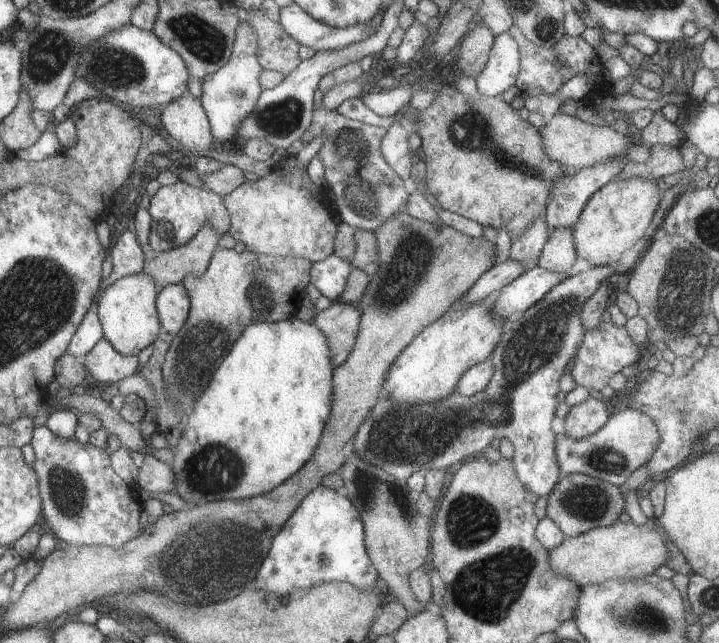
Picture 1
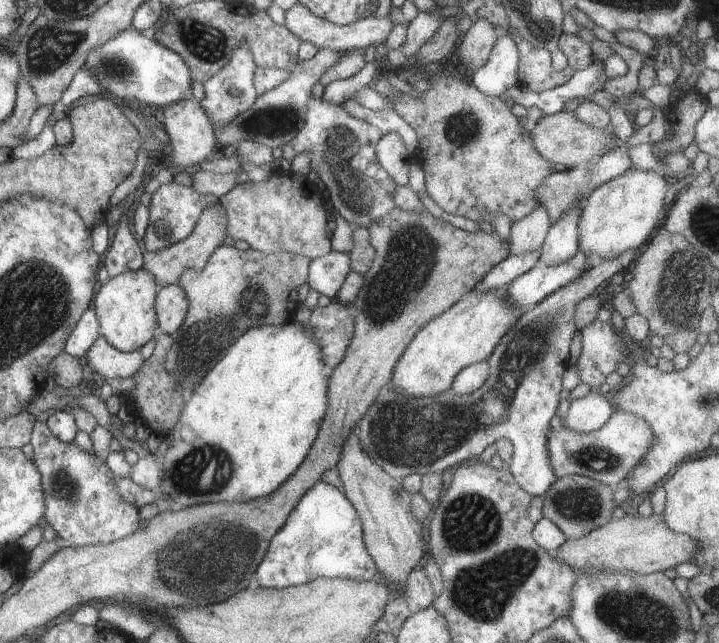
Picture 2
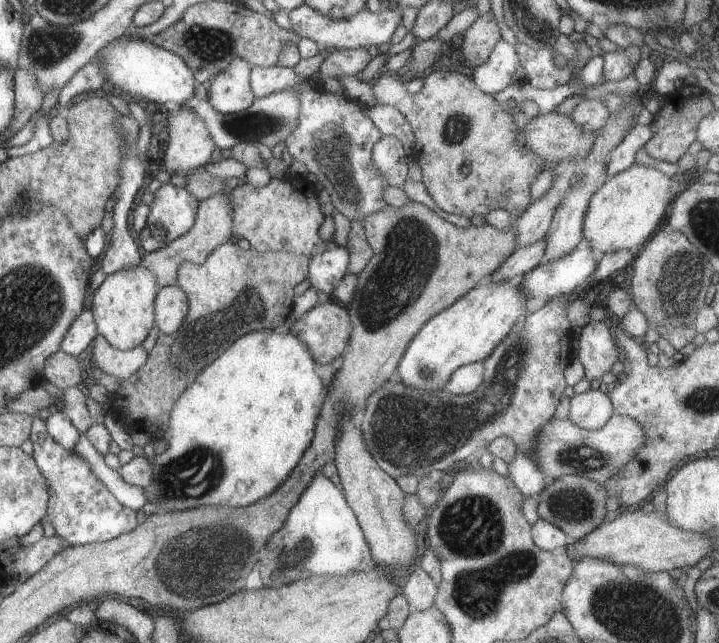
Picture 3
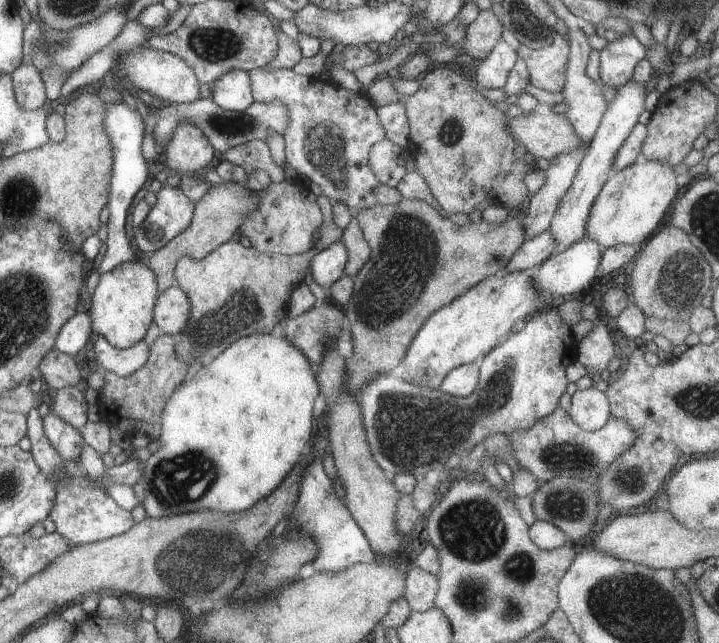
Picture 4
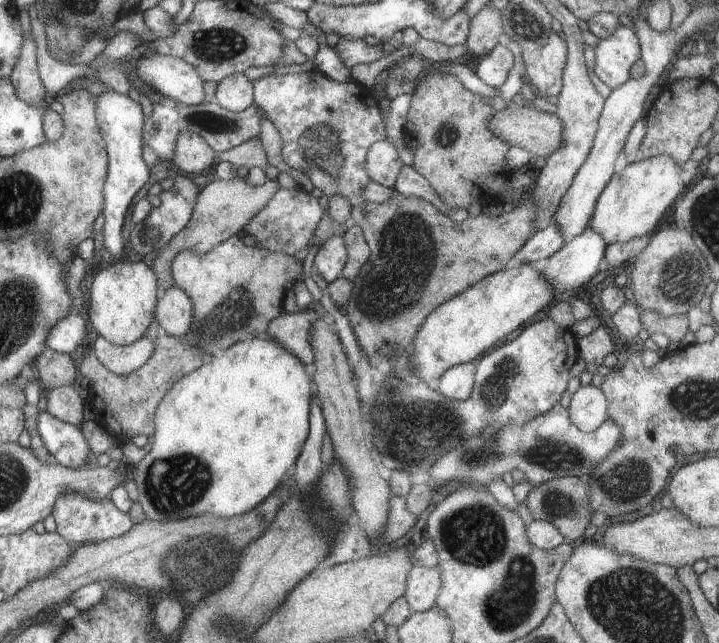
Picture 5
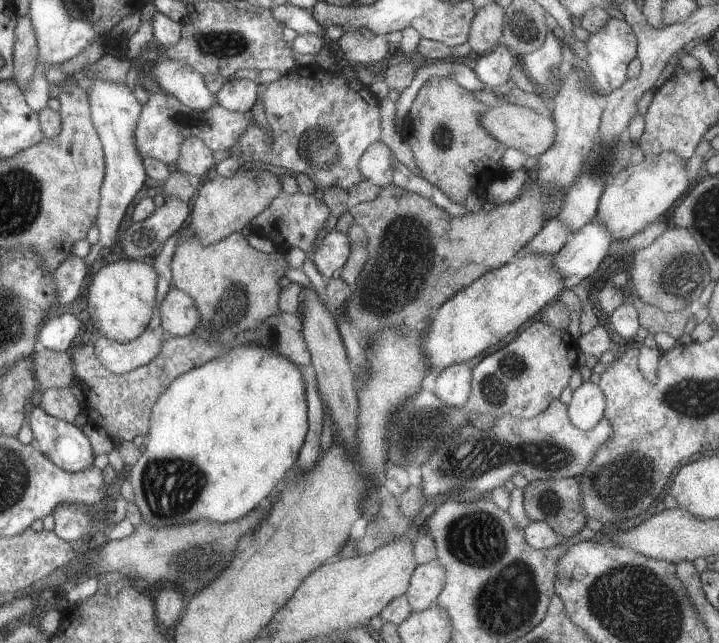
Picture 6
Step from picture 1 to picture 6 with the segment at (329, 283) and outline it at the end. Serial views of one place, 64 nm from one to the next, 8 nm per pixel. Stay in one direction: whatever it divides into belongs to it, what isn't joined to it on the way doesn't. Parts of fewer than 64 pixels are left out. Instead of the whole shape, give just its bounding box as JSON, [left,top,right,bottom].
[312,229,350,278]

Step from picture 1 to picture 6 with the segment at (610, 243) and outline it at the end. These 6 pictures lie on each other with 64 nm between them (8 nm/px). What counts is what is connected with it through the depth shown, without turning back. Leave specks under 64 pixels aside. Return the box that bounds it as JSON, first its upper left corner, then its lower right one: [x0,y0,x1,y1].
[595,152,690,241]

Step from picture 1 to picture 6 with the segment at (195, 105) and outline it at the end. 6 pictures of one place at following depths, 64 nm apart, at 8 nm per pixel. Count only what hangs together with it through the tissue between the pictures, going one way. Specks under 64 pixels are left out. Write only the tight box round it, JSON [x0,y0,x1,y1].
[176,136,214,176]

